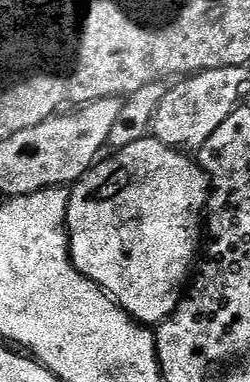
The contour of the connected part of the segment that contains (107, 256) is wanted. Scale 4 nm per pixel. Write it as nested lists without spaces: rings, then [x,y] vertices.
[[[149,136],[130,144],[126,148],[115,151],[111,155],[113,158],[105,157],[97,161],[91,170],[87,170],[80,181],[71,187],[70,208],[68,209],[68,248],[73,264],[79,268],[80,273],[85,274],[91,282],[95,282],[109,298],[113,298],[119,306],[126,311],[129,316],[135,318],[137,322],[152,328],[157,324],[166,321],[175,312],[176,305],[180,302],[182,291],[189,281],[190,275],[194,270],[194,263],[198,258],[198,251],[202,246],[202,223],[206,218],[208,209],[208,196],[210,187],[208,175],[200,167],[199,161],[187,158],[187,153],[179,149],[162,143],[159,139]]]

